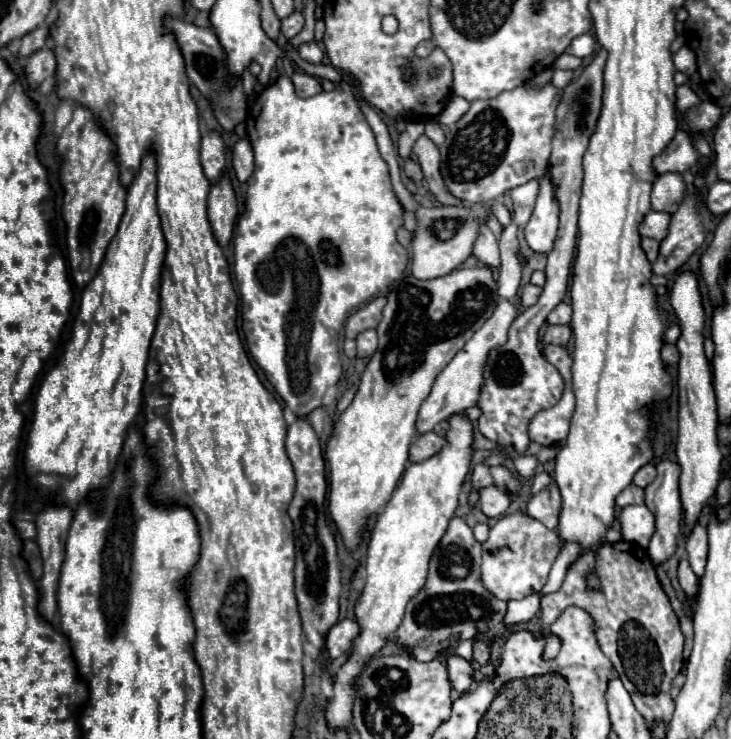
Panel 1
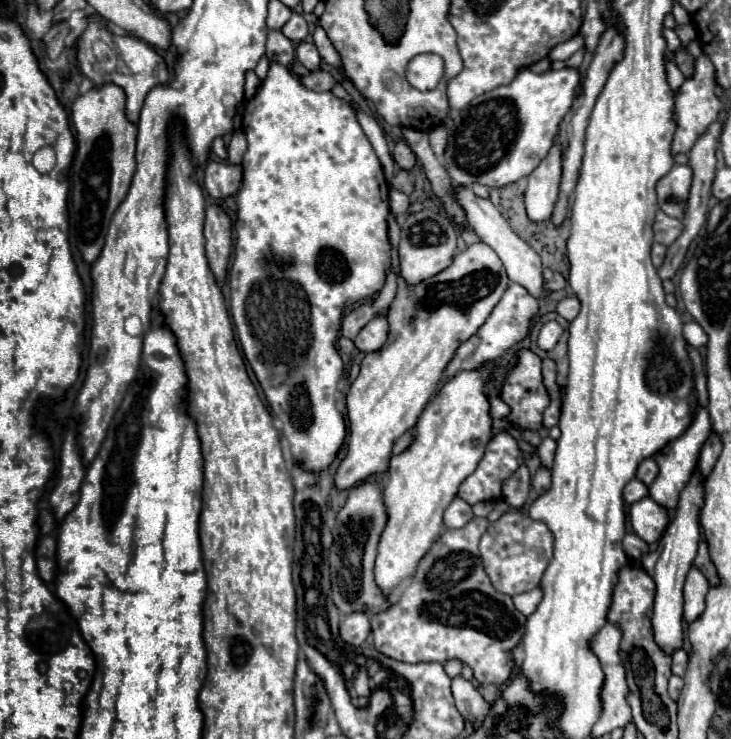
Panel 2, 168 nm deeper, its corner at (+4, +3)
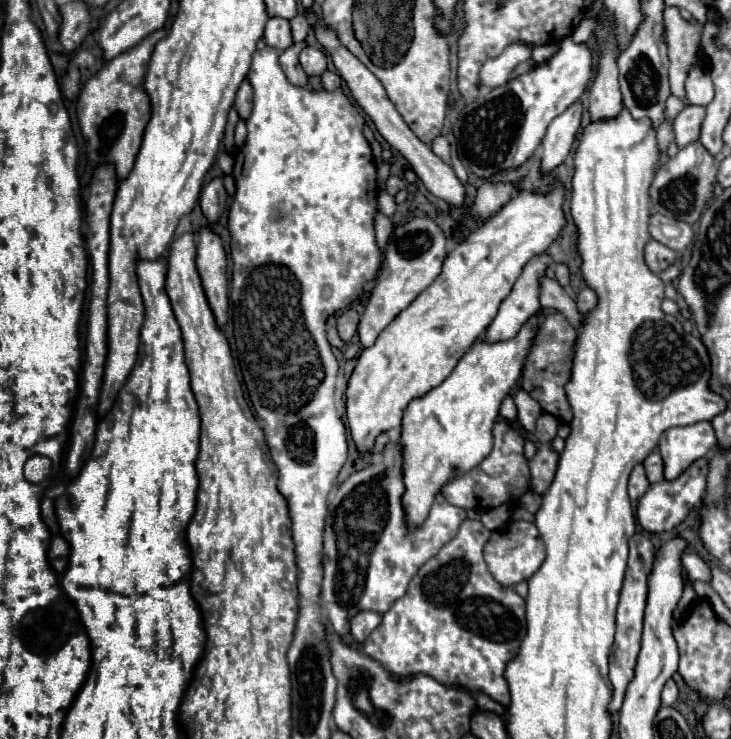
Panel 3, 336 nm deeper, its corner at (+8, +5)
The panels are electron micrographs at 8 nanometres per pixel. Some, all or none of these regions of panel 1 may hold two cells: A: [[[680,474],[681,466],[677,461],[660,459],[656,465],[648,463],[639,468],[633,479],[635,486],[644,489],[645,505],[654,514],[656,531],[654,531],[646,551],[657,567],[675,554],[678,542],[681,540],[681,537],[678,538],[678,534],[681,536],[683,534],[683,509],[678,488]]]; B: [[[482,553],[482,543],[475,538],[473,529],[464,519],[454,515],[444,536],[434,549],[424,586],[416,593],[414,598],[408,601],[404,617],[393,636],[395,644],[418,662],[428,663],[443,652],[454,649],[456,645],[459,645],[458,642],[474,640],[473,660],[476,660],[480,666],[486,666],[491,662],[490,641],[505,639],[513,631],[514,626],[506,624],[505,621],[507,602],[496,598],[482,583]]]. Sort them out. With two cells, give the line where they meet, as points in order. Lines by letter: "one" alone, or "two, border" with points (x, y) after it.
A: two, border (655, 465), (655, 478), (642, 488)
B: one

